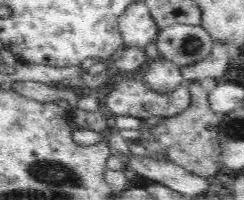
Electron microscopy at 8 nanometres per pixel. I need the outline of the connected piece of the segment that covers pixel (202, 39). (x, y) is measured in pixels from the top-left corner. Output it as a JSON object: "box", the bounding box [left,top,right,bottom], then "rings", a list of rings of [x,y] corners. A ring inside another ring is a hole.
{"box":[155,24,216,67],"rings":[[[173,24],[161,29],[155,42],[159,56],[177,67],[204,60],[216,43],[204,27],[189,24]]]}

